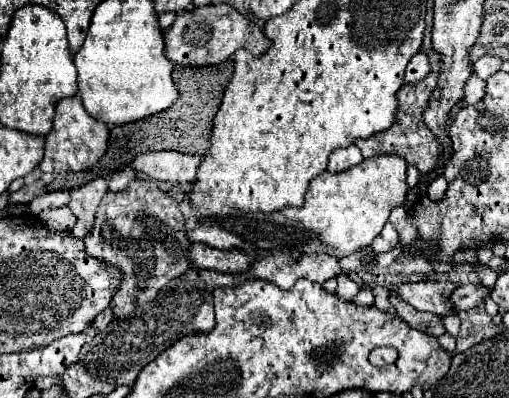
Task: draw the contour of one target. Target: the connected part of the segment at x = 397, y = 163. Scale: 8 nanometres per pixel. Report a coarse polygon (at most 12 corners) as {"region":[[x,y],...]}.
{"region":[[407,162],[325,170],[301,208],[219,216],[261,250],[337,258],[371,246]]}

